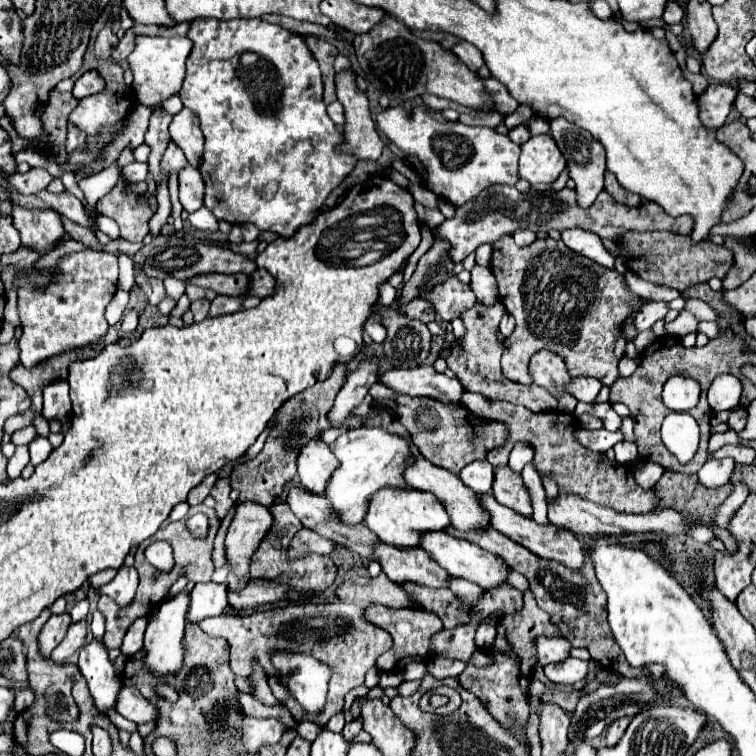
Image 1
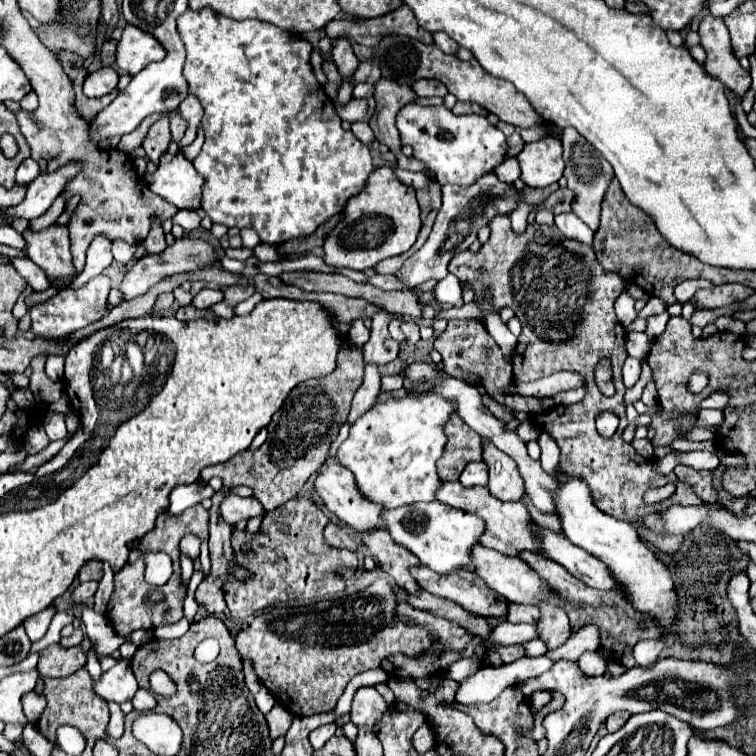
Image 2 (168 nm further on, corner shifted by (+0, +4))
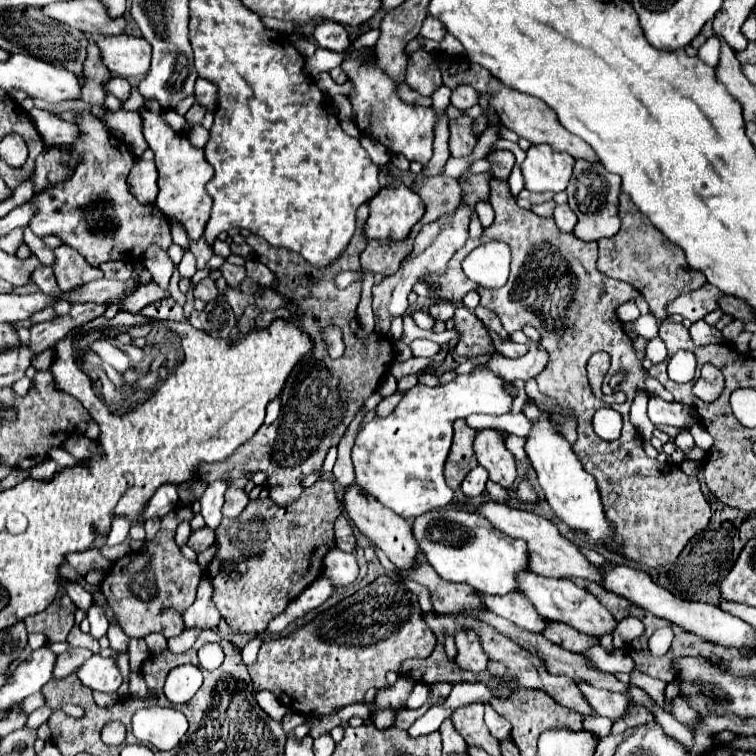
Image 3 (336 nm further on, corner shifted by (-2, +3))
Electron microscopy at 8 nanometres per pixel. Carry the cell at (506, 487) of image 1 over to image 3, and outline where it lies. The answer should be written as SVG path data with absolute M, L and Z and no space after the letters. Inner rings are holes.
M478 430L478 436L474 440L474 452L478 462L488 470L492 482L500 484L502 488L510 488L514 484L516 462L494 430Z

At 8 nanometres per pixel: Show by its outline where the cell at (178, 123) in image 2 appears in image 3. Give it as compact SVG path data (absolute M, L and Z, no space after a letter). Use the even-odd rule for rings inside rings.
M194 104L188 112L186 112L186 122L190 124L190 126L198 126L200 122L202 122L202 118L204 118L204 114L206 114L206 110L200 106L200 104Z

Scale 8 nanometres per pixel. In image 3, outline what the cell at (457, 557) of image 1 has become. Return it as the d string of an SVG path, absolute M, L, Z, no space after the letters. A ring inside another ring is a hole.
M520 572L520 576L516 578L516 586L518 586L518 592L532 602L536 612L540 612L540 616L548 620L566 622L568 626L588 636L602 636L616 628L616 620L612 618L612 614L588 590L576 586L570 580L556 580L556 578L540 576L534 572Z

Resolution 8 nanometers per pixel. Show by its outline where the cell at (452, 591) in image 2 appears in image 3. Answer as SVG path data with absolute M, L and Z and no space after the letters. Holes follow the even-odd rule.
M476 592L480 596L480 602L490 612L514 622L516 626L528 630L528 632L542 632L546 626L546 618L542 618L532 604L522 594L508 592L508 596L488 596L482 592Z

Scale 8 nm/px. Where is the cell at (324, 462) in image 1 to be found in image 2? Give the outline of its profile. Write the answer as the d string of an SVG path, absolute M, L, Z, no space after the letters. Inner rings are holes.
M328 459L326 461L326 467L320 471L318 479L316 479L316 493L320 495L322 503L340 519L344 521L346 525L350 525L356 533L360 535L366 535L374 529L384 529L384 523L380 523L380 513L382 513L382 505L374 505L370 499L364 497L362 491L358 491L356 483L354 483L354 475L342 467L336 459Z

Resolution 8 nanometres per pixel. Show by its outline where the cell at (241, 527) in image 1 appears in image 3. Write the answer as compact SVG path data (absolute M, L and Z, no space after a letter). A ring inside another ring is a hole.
M228 486L226 490L226 502L224 502L224 508L222 508L222 514L226 518L236 518L246 506L248 506L248 496L244 490L238 490L234 486Z

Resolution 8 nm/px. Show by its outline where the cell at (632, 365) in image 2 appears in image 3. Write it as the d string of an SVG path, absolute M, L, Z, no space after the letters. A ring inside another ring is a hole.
M636 390L636 398L634 398L632 410L630 410L630 422L632 422L634 428L642 434L642 438L650 440L650 438L652 438L654 424L652 424L650 418L646 416L646 404L648 404L648 394L646 394L646 390Z

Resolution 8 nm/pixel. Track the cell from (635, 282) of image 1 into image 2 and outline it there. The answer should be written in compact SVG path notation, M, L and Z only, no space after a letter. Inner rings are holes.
M720 316L716 319L715 325L719 331L728 331L740 336L747 335L744 322L733 317Z

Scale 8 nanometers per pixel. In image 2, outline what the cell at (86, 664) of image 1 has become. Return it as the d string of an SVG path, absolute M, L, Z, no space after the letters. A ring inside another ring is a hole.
M84 605L80 609L80 619L82 619L82 623L86 627L86 633L92 639L98 655L110 655L112 651L116 651L124 643L124 639L116 635L110 621L104 615L96 613L94 607Z

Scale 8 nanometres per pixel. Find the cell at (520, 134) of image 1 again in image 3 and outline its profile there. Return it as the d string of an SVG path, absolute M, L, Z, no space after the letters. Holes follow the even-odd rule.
M494 150L490 156L486 156L492 162L492 176L496 180L508 180L510 172L514 168L514 154L510 150Z

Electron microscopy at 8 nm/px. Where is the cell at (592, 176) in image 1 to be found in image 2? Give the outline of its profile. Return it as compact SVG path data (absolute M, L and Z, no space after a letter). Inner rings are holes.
M572 127L564 129L562 133L562 147L564 147L564 161L566 161L566 169L564 169L564 177L568 179L568 189L574 193L572 199L572 211L586 221L586 225L592 231L598 231L600 225L600 205L604 199L604 193L610 185L610 181L614 179L612 167L610 163L606 163L606 159L602 159L600 153L596 153L596 149L578 135L578 131L574 131Z

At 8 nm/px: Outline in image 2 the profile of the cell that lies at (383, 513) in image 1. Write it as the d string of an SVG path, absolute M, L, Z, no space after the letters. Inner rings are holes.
M430 501L416 503L414 507L398 507L398 511L384 511L382 521L392 539L418 555L420 563L430 567L434 573L448 575L454 571L476 571L472 549L480 545L480 537L486 531L484 519L478 519L472 513L454 509L440 501Z

